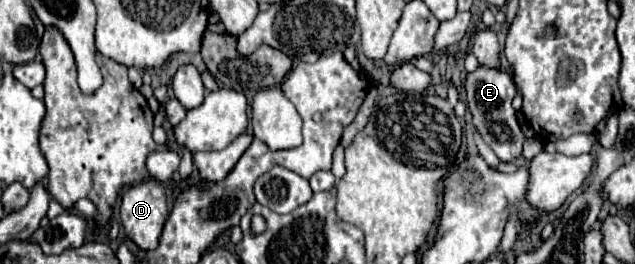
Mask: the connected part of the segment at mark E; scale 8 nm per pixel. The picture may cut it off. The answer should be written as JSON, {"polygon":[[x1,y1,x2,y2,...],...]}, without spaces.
{"polygon":[[479,66,475,72,467,74,465,90,467,90,467,106,473,114,473,124,477,130,481,130,483,140,493,148,497,158,501,162,513,162,515,158,519,158,525,136,511,106,511,100,515,98,515,84,511,76,503,70,485,70,485,66]]}

